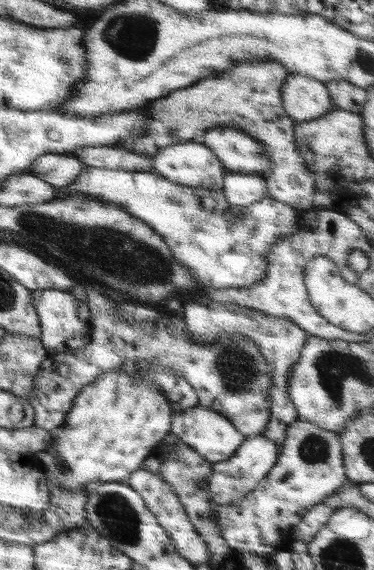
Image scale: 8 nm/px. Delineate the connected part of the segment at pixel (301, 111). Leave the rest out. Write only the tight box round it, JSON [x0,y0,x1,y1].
[281,74,338,122]

